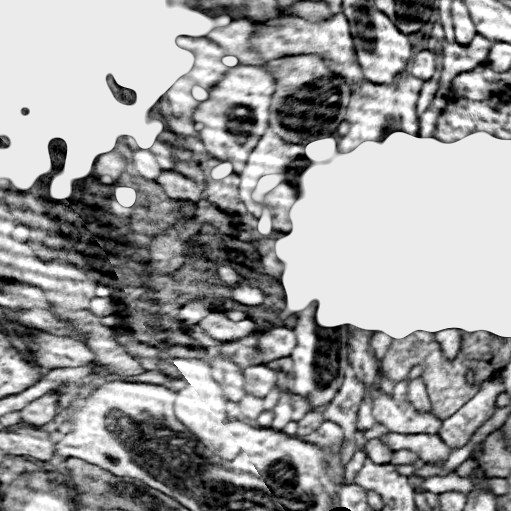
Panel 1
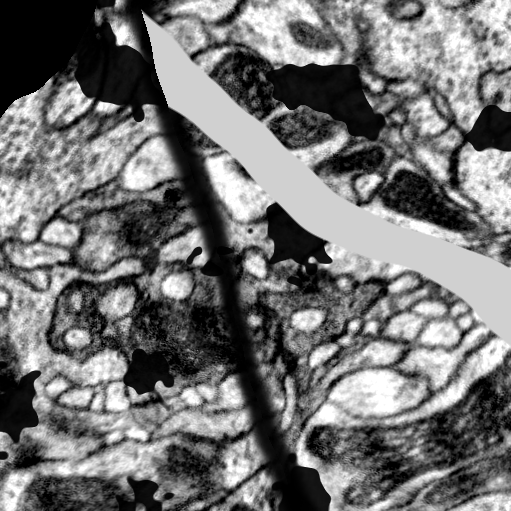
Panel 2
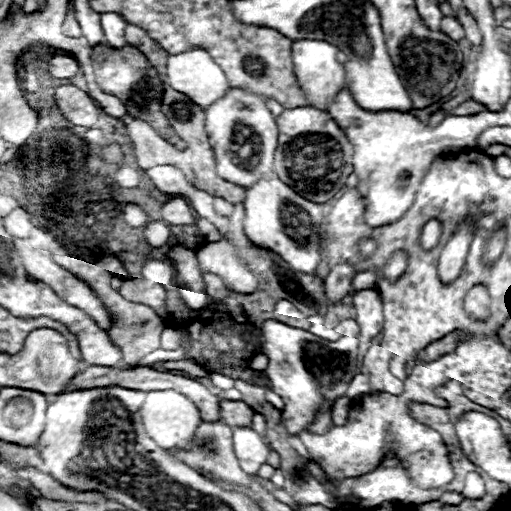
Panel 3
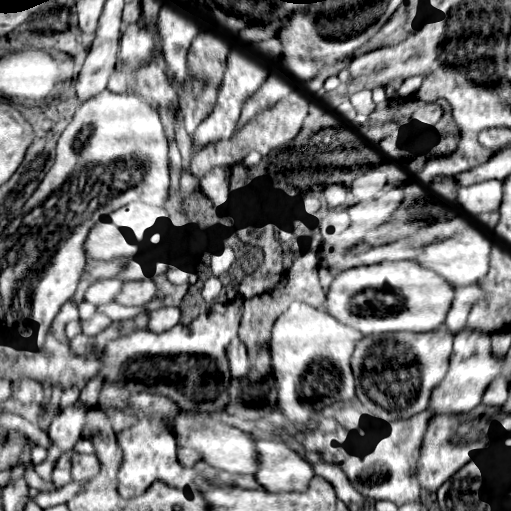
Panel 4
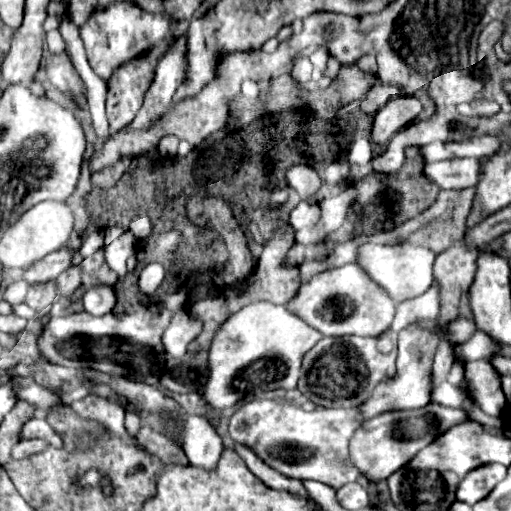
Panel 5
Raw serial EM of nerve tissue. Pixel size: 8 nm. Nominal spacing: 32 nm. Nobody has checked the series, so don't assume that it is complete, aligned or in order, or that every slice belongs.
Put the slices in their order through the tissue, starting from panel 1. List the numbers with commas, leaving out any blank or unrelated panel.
1, 5, 4, 2, 3

